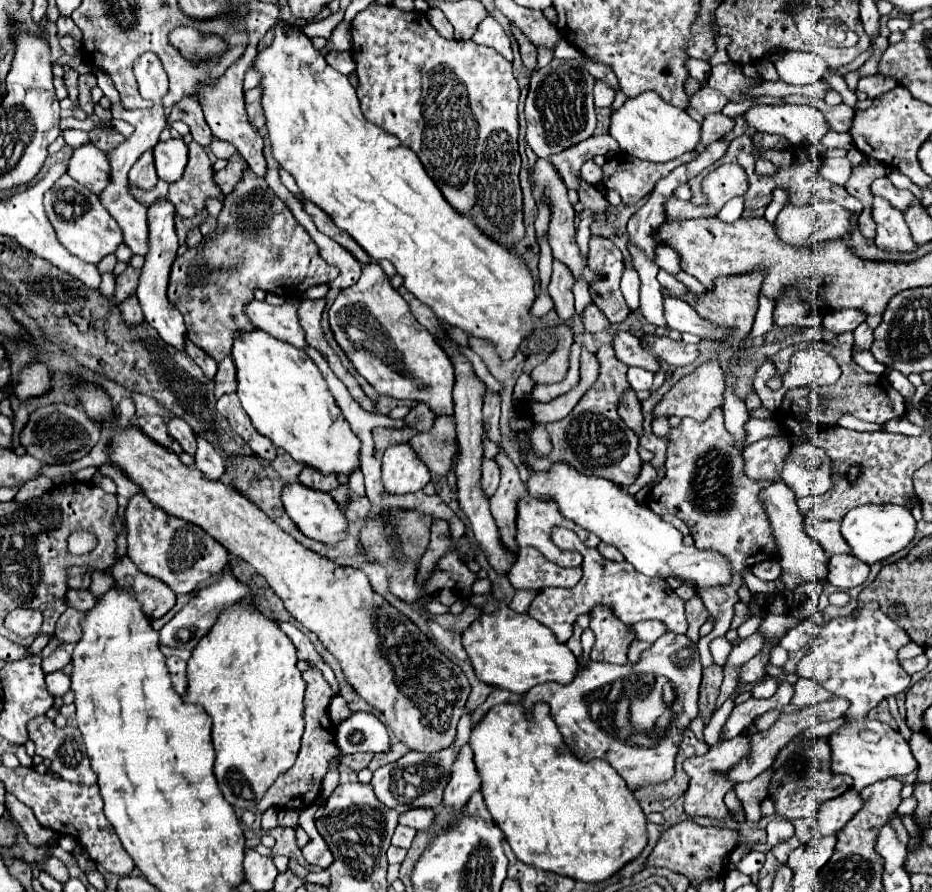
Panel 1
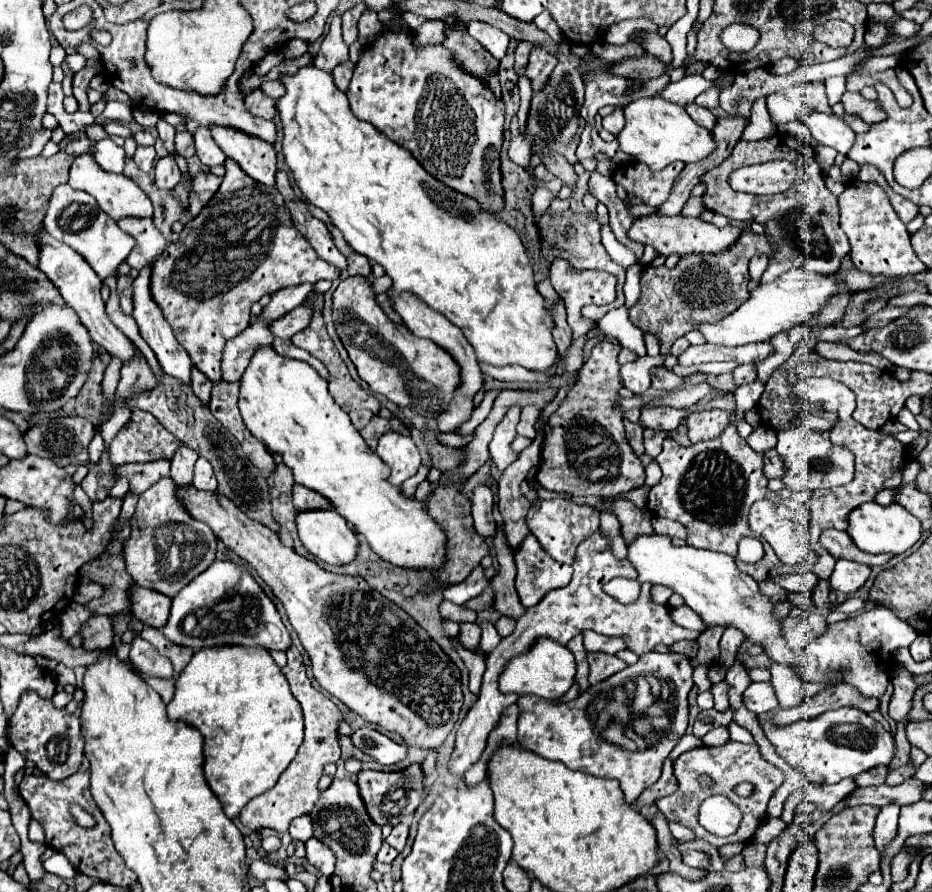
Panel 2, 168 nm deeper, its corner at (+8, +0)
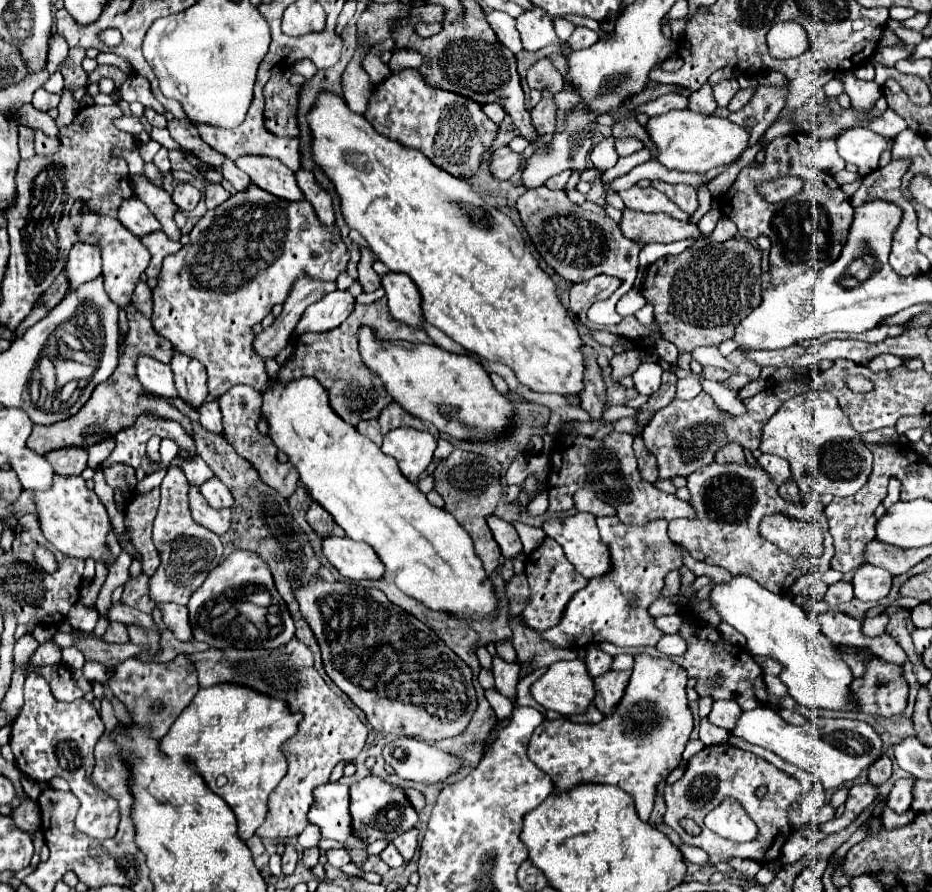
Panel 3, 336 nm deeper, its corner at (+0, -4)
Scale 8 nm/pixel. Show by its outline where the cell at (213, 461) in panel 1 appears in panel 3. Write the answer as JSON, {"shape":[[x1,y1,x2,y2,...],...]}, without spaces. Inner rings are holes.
{"shape":[[211,477,211,481,205,481,201,485,201,495,207,499,207,503,215,509,219,507,231,507,233,505,233,497,231,497,231,491,217,479,217,477]]}

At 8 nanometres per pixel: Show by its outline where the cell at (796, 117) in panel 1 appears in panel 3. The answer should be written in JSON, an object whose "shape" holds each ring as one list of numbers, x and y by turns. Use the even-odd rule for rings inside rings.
{"shape":[[851,127,835,137,839,155,859,167,859,175,867,175,879,167,879,155,887,149,891,139,885,139,869,129]]}

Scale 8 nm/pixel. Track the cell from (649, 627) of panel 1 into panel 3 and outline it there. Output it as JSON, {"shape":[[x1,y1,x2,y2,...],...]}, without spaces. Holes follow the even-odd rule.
{"shape":[[591,647,587,651,587,671,589,671,589,675,597,677,597,675,609,671,611,669,611,661,613,661,611,655,603,653,599,647]]}

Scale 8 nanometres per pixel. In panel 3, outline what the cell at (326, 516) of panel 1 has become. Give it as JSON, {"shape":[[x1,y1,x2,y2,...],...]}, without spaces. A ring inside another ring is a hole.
{"shape":[[267,359,265,369,271,381,267,391,261,393,261,415,269,425,267,435,271,437,275,447,287,453,289,461,297,467,301,483,305,485,309,495,319,505,323,505,323,509,327,509,333,515,335,523,341,525,347,533,347,537,323,537,323,555,327,557,327,561,345,579,353,581,377,579,383,575,383,571,387,571,405,595,421,601,433,611,447,611,463,617,475,615,475,619,491,617,491,613,497,607,491,581,485,575,483,565,473,551,473,541,469,533,455,521,455,517,431,505,425,493,421,493,415,483,407,481,399,473,397,461,393,457,387,457,379,445,371,443,371,439,363,437,357,431,357,427,347,425,347,421,343,421,335,411,331,411,327,389,323,389,319,381,315,381,313,377,299,377,295,381,283,383,277,377,279,365,275,363,275,359]]}

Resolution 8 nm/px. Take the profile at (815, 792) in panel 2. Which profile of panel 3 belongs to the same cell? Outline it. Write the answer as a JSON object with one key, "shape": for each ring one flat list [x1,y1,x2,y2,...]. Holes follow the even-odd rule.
{"shape":[[853,785,849,787,849,795,847,795,847,803,845,803,845,819,847,825,867,807,873,803,873,799,877,797,877,789,875,785]]}

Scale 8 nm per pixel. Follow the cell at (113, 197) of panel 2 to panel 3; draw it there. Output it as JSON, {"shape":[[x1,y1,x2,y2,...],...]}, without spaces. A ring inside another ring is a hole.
{"shape":[[135,195,129,199,123,199,123,203,119,207,119,221,137,237,161,229,159,221,149,211,149,207]]}

